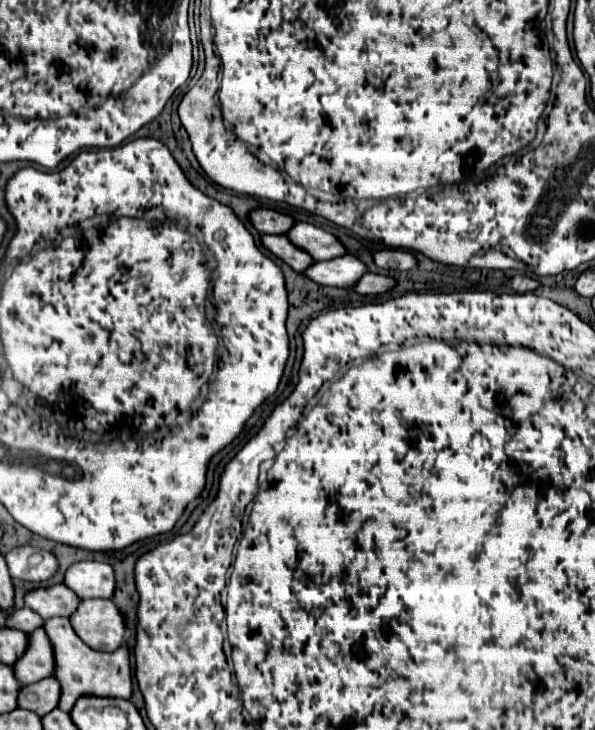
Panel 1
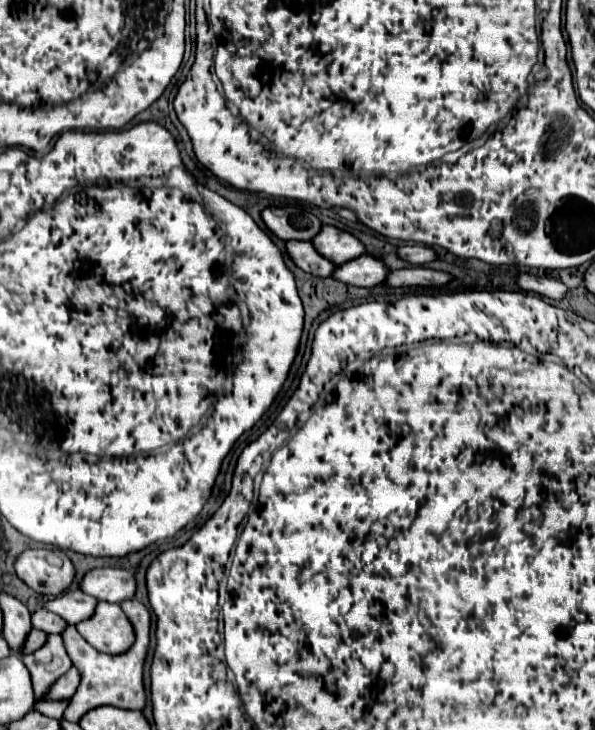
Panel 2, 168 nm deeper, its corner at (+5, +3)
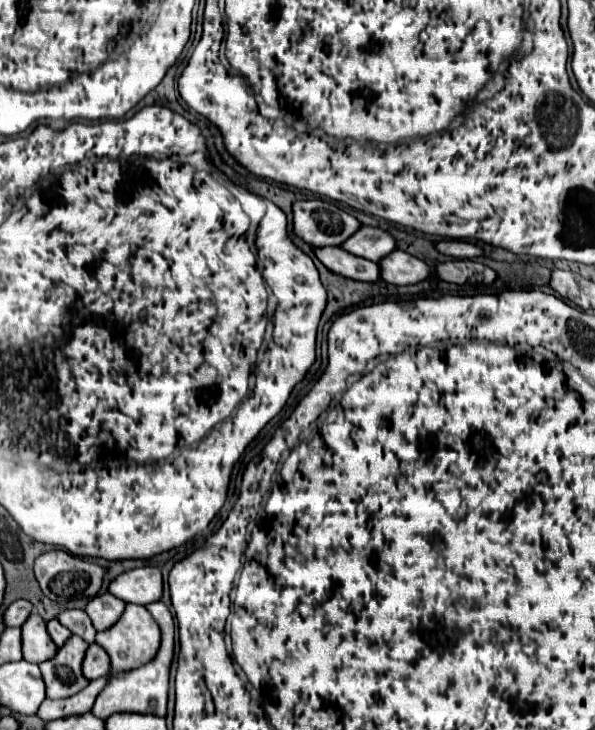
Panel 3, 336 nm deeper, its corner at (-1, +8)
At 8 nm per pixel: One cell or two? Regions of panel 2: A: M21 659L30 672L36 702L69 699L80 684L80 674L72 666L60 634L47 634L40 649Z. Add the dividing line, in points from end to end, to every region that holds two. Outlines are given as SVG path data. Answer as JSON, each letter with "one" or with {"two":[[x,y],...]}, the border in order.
{"A":{"two":[[72,667],[62,674],[46,691],[36,697]]}}

